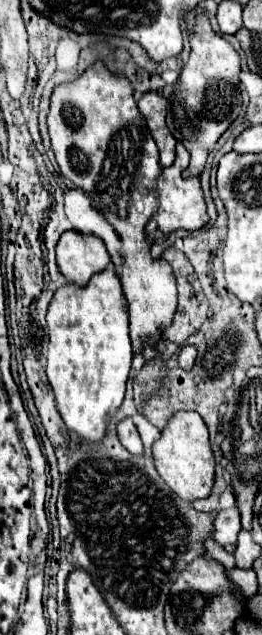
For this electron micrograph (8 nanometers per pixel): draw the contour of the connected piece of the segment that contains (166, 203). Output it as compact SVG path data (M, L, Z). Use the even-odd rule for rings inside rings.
M177 144L177 158L169 168L163 168L159 176L159 210L153 214L153 220L159 224L163 234L171 234L175 230L201 230L209 222L205 198L199 180L193 178L183 178L181 172L189 166L189 152L185 150L183 144Z

